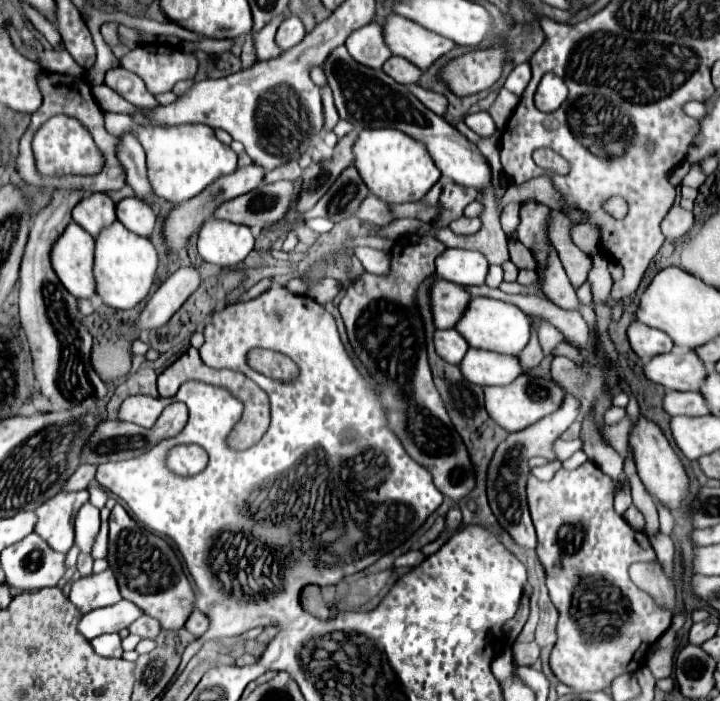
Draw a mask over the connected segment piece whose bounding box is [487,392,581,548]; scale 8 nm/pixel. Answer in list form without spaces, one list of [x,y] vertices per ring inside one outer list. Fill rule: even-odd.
[[[565,392],[565,398],[561,402],[561,406],[541,418],[539,422],[531,424],[525,430],[519,432],[511,432],[495,450],[489,468],[487,468],[487,498],[489,498],[489,506],[493,510],[493,514],[497,516],[499,524],[511,534],[511,538],[525,548],[535,548],[537,546],[537,536],[535,536],[535,528],[529,516],[529,508],[527,508],[527,494],[525,494],[525,484],[527,484],[527,472],[529,472],[529,458],[533,456],[545,456],[545,458],[555,458],[551,444],[555,438],[559,438],[571,424],[573,420],[579,416],[579,408],[581,402],[575,394]]]

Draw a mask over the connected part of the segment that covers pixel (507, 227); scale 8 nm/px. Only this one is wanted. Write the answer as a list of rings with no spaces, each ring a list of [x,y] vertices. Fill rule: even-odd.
[[[507,204],[501,212],[501,226],[507,234],[515,234],[517,224],[519,224],[519,204]]]

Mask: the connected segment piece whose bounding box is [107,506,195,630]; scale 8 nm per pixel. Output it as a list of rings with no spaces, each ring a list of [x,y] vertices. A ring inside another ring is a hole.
[[[115,506],[109,518],[109,566],[117,576],[119,590],[123,598],[131,600],[145,614],[155,616],[163,628],[179,630],[185,626],[187,618],[193,612],[195,592],[183,572],[181,560],[175,550],[159,536],[151,534],[139,526],[123,506]],[[173,566],[175,566],[175,584],[173,584]]]

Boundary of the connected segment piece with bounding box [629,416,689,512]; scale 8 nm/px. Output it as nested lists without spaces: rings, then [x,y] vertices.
[[[643,416],[637,418],[637,422],[633,424],[631,434],[629,434],[629,444],[631,444],[633,456],[635,456],[639,478],[643,480],[647,492],[655,500],[659,500],[661,504],[665,504],[671,512],[679,512],[683,508],[683,498],[687,494],[689,478],[685,474],[685,468],[683,468],[681,460],[677,458],[677,454],[669,446],[669,442],[663,436],[663,432],[659,430],[659,426],[655,422],[643,418]]]

